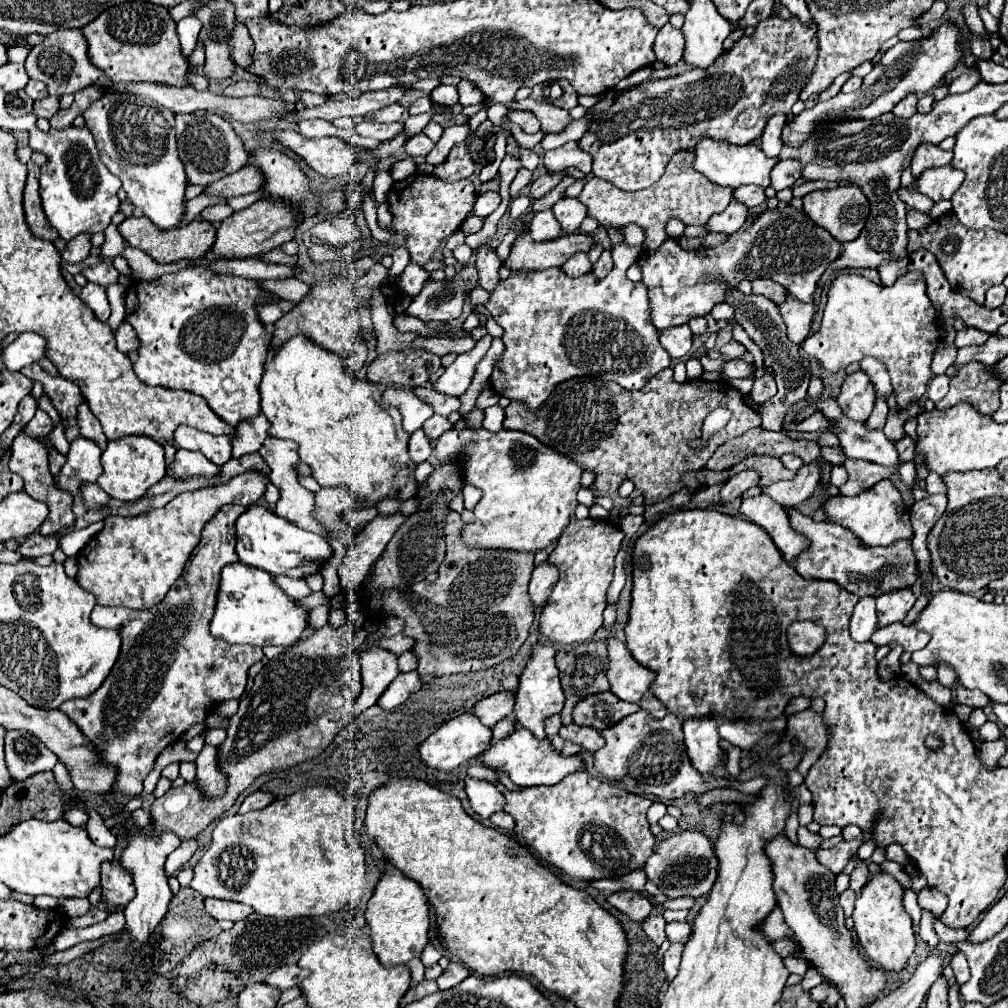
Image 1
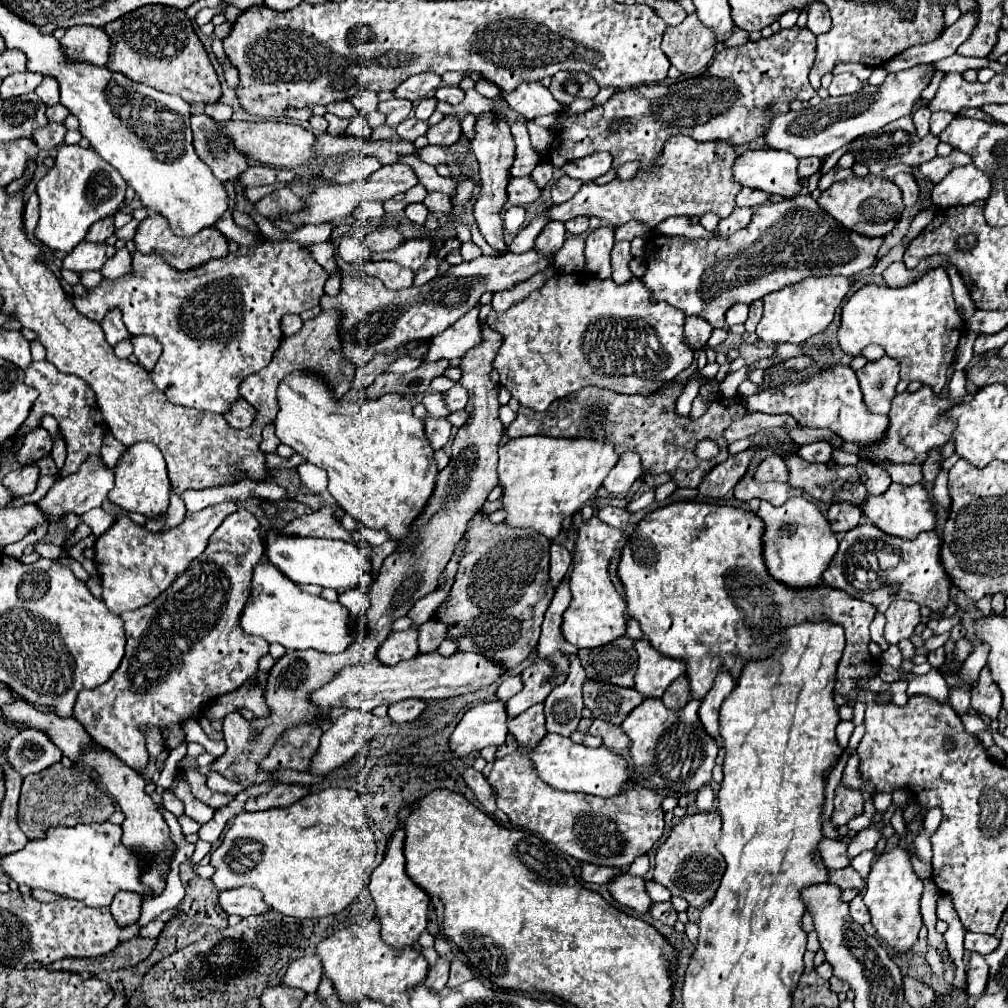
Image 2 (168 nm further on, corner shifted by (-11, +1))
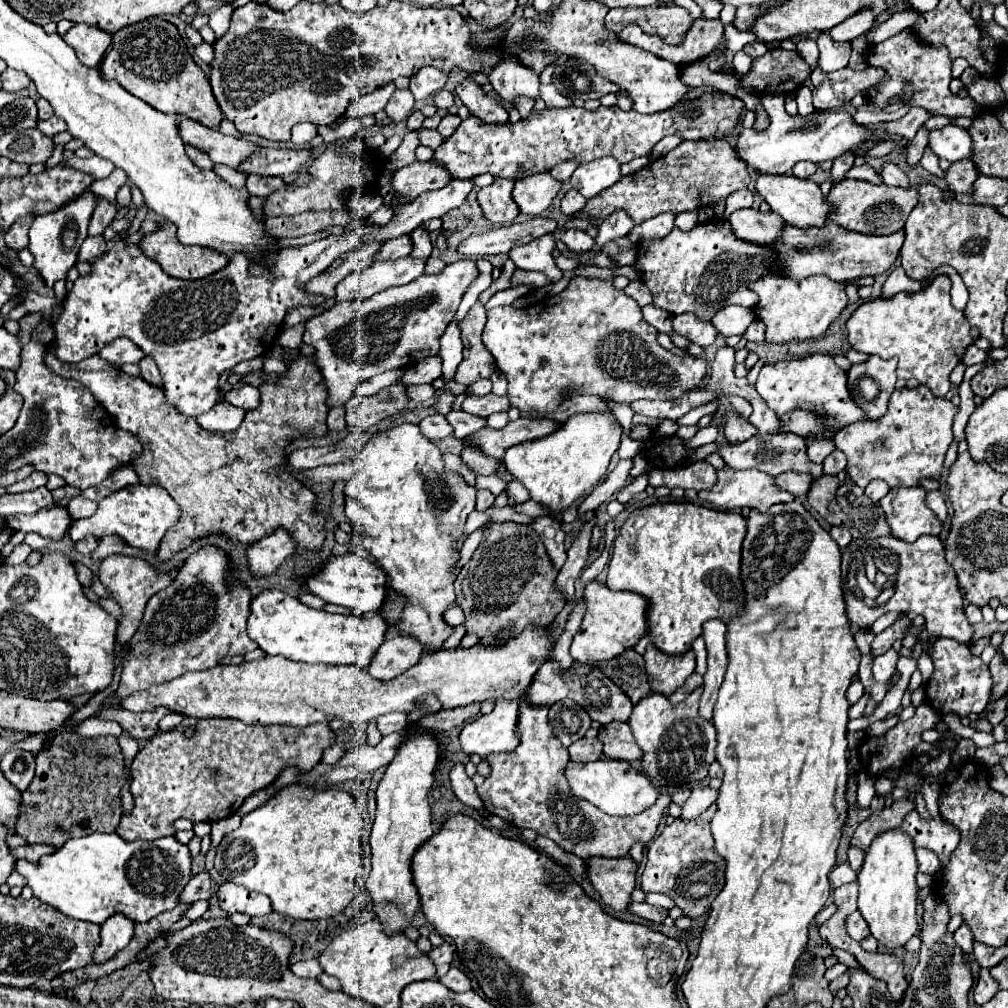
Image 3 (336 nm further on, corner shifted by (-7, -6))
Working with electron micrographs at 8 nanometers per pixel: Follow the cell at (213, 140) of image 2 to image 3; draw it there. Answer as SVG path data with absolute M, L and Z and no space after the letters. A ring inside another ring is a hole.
M186 146L186 154L198 168L214 170L214 162L208 158L208 154L204 154L202 150L196 150L196 146Z

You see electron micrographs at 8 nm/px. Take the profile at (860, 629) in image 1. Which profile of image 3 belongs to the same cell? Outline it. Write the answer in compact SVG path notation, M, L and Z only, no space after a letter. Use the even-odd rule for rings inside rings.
M888 650L886 654L874 656L874 678L878 682L888 682L890 676L896 670L896 662L898 662L898 652L896 650Z

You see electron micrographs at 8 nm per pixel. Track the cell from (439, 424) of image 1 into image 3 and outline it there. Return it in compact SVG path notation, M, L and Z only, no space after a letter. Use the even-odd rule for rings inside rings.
M452 410L446 414L446 418L448 418L448 424L454 428L454 436L460 440L464 440L466 436L470 436L476 430L482 430L486 426L486 418L472 416L462 410Z

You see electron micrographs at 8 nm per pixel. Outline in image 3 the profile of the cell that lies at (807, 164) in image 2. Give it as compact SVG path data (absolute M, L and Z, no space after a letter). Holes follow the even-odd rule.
M798 162L794 166L794 176L796 178L810 178L816 172L816 164L812 162Z

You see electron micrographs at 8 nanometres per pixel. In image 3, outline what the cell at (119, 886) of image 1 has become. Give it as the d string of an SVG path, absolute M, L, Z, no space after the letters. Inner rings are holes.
M114 914L102 924L100 932L100 946L96 948L94 962L106 962L110 960L118 950L126 948L134 936L134 922L128 922L124 914Z

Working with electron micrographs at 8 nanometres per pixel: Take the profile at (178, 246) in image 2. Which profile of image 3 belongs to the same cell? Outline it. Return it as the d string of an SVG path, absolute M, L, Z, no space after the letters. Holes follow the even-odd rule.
M160 222L156 232L150 232L140 240L140 248L148 258L156 260L164 268L166 274L170 274L174 278L182 278L182 280L200 280L204 276L210 276L210 274L222 270L228 262L228 256L220 254L218 250L208 250L204 246L180 244L176 238L176 226L172 222L164 222L164 224Z

